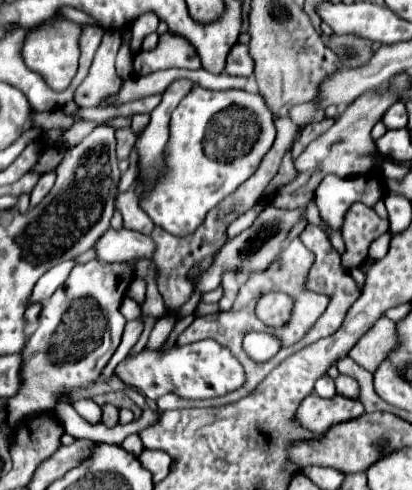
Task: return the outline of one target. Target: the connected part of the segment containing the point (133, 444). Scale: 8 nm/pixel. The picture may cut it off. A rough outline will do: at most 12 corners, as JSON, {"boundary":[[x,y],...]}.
{"boundary":[[137,434],[127,436],[121,444],[129,454],[139,456],[143,444]]}

